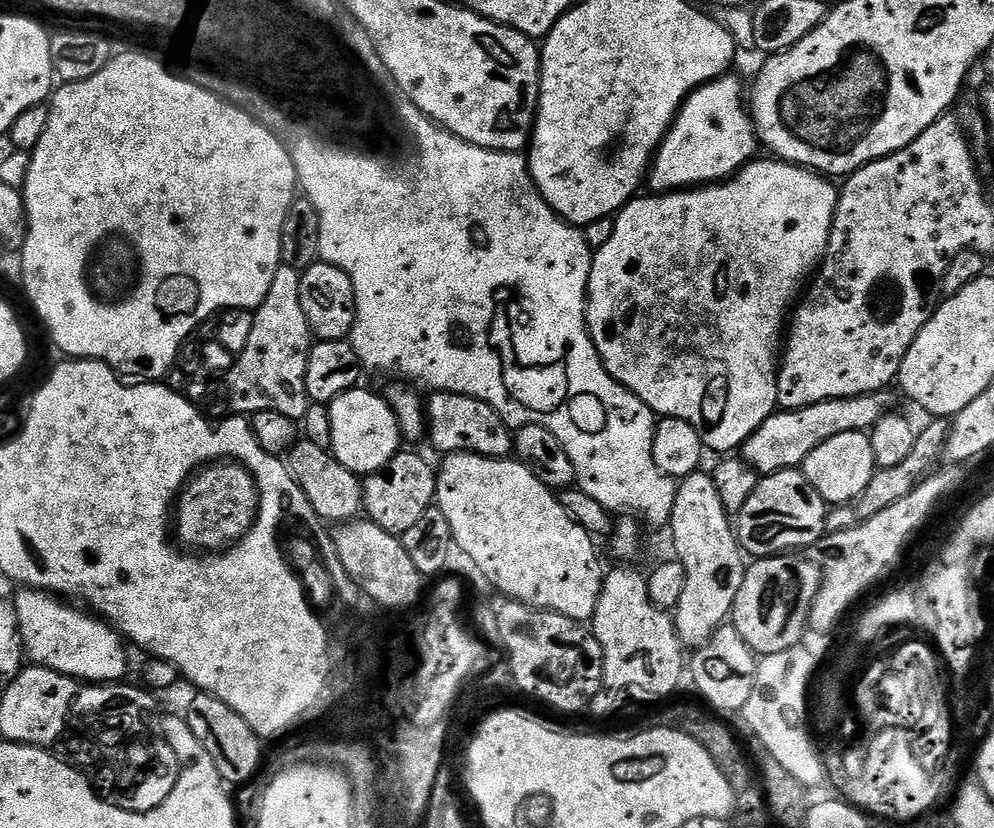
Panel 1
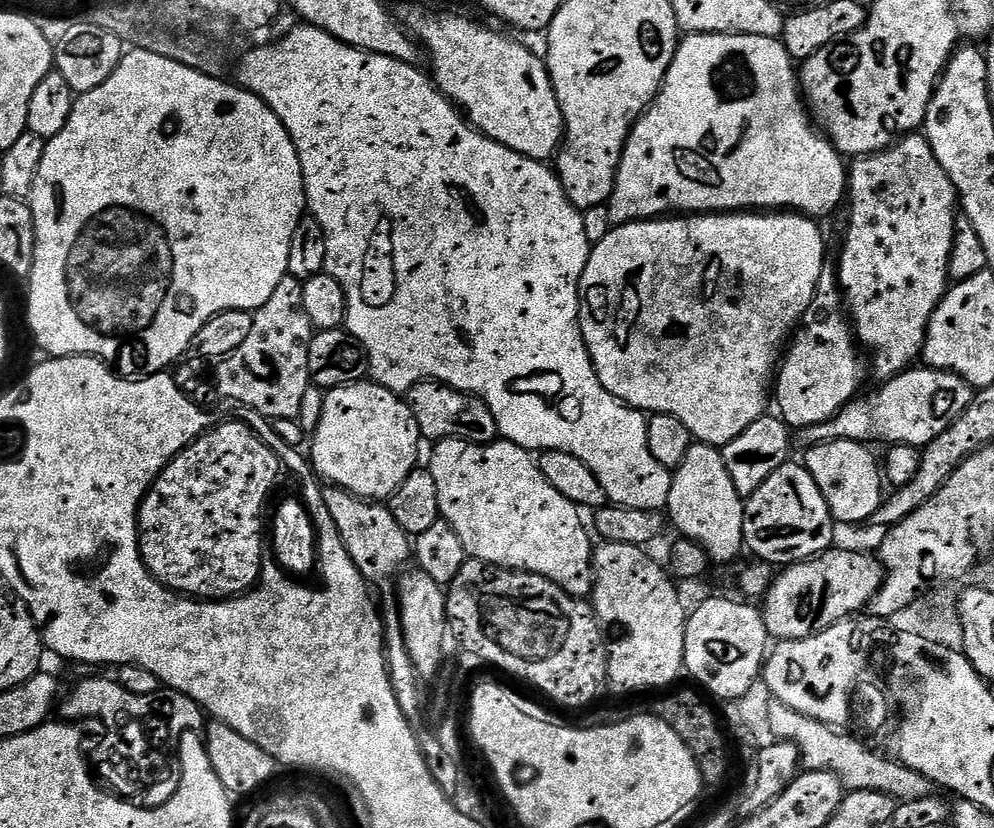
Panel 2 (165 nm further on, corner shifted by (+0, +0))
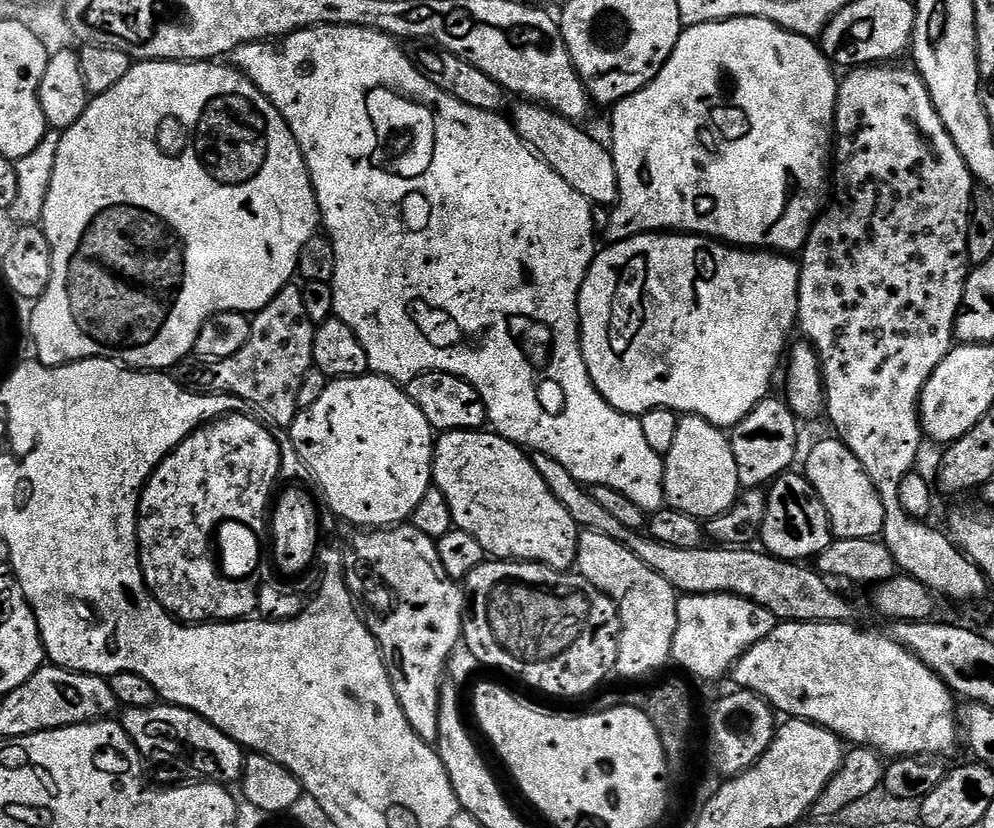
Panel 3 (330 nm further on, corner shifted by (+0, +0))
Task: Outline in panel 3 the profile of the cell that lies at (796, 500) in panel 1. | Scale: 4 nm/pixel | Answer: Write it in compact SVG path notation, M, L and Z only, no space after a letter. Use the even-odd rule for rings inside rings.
M789 470L772 481L766 495L768 509L758 540L768 555L777 556L779 560L808 562L832 545L832 523L826 514L826 506L822 506L822 498L818 498L818 490L814 490L807 476Z

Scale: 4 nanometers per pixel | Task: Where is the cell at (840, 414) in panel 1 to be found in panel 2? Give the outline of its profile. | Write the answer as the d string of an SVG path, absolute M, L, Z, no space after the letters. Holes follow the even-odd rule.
M913 366L907 372L899 372L891 380L883 381L879 386L881 388L869 400L854 398L831 420L803 429L802 436L806 442L805 445L825 444L828 440L858 440L861 442L881 440L884 446L908 444L911 448L923 450L930 442L934 442L934 438L938 438L938 434L942 434L942 430L950 427L964 413L966 406L970 406L974 395L974 389L961 376L956 376L953 372L940 372L936 368L927 366Z

